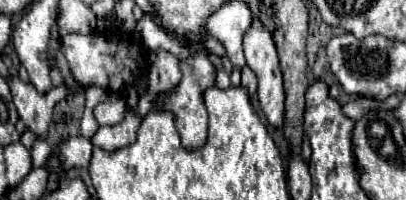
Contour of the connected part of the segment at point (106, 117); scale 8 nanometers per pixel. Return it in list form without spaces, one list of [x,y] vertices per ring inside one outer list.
[[[109,95],[107,101],[95,107],[95,117],[99,125],[117,125],[125,117],[125,111],[127,111],[127,103],[123,101],[123,97]]]

